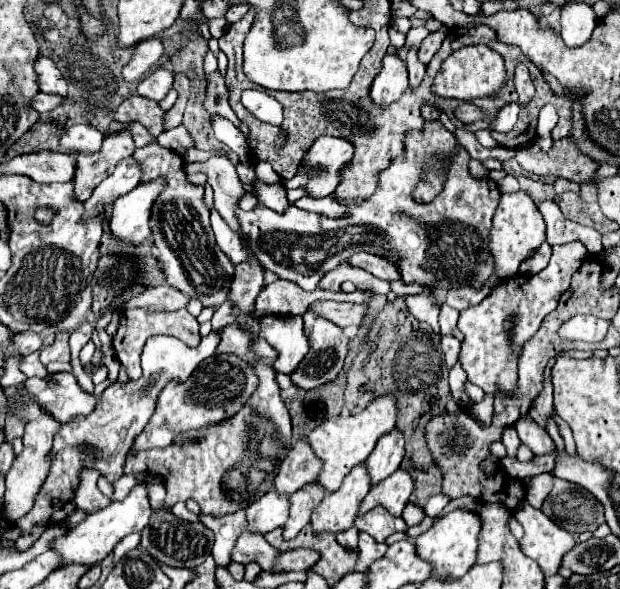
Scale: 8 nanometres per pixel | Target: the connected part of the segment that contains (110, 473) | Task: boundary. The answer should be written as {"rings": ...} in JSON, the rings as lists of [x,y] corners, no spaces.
{"rings":[[[210,332],[208,336],[202,338],[202,342],[196,348],[188,348],[186,344],[170,336],[152,336],[146,342],[141,355],[141,363],[144,363],[144,366],[140,380],[128,384],[120,384],[120,382],[110,384],[98,396],[98,404],[94,412],[90,412],[90,416],[78,416],[78,420],[70,420],[62,424],[62,428],[54,436],[50,474],[42,484],[42,490],[38,492],[34,508],[22,520],[18,520],[16,526],[22,528],[22,532],[28,532],[34,524],[40,526],[52,524],[54,522],[52,508],[60,508],[60,500],[74,500],[78,488],[78,470],[84,466],[100,470],[100,474],[106,476],[108,482],[118,480],[124,474],[122,466],[124,466],[126,452],[134,444],[138,434],[144,430],[150,416],[154,414],[156,400],[162,388],[170,380],[184,382],[202,360],[214,354],[218,344],[220,344],[220,332]]]}

